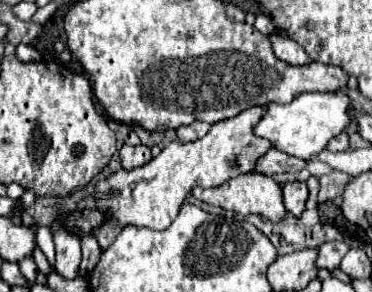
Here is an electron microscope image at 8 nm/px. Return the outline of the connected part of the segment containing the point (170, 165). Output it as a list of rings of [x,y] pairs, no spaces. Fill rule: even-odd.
[[[251,107],[241,111],[233,119],[213,123],[211,131],[197,141],[169,143],[143,167],[135,167],[131,171],[119,169],[117,173],[99,179],[95,183],[95,195],[83,197],[77,203],[77,209],[81,211],[81,207],[105,207],[105,211],[109,211],[109,219],[105,219],[105,223],[115,221],[121,227],[135,225],[163,231],[177,217],[179,207],[195,185],[217,187],[237,175],[253,171],[255,161],[271,149],[271,143],[267,139],[253,135],[253,127],[261,119],[261,115],[263,107]]]

